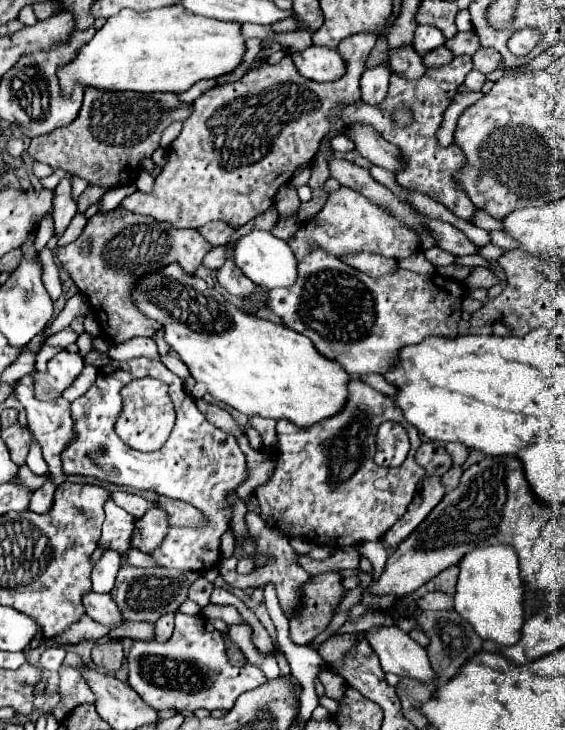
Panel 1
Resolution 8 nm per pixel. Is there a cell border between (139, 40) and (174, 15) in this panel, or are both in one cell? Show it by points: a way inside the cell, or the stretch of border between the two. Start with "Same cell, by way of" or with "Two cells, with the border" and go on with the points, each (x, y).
Same cell, by way of (155, 21)

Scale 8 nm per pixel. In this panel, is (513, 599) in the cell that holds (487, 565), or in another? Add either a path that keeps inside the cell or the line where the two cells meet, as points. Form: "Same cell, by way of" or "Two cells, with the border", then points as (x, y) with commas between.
Same cell, by way of (497, 582)

